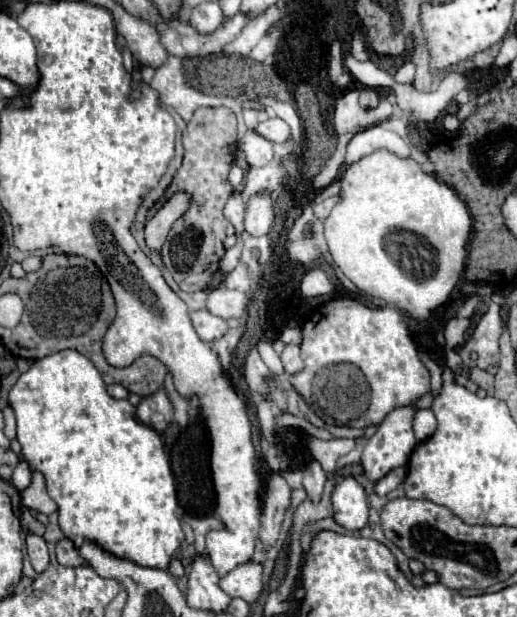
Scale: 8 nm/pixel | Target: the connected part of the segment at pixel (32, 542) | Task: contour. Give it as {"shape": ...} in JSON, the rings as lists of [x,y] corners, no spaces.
{"shape":[[[27,536],[27,554],[31,558],[31,564],[35,568],[35,572],[43,572],[49,566],[49,550],[47,550],[47,542],[41,536]]]}

